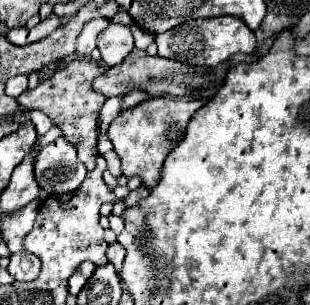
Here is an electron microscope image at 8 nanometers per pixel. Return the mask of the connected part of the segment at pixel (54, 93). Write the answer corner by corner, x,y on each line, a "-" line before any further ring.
75,59
69,61
63,69
57,69
51,77
43,79
35,89
27,89
23,95
17,97
17,101
29,109
41,109
51,121
53,125
57,125
63,131
63,137
75,145
79,159
89,159
89,155
95,155
97,151
97,127
99,127
99,111
101,105
105,101
105,97
101,93
97,93
93,89
93,79
103,75
103,71
107,71
107,67
103,67
97,61
85,61
85,59

